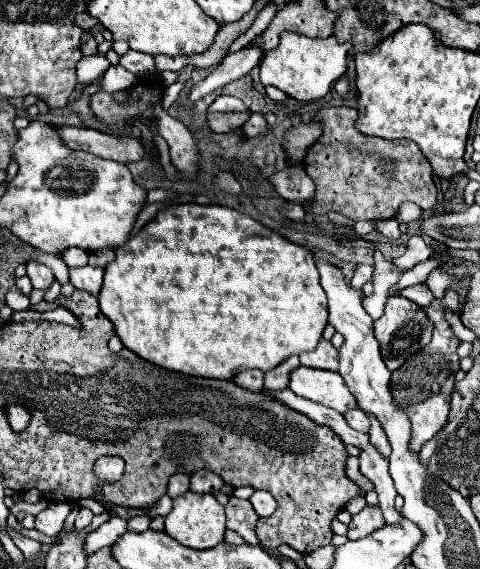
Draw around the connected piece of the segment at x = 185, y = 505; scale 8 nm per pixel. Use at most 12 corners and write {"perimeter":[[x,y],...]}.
{"perimeter":[[194,491],[174,499],[164,531],[186,547],[224,541],[224,505]]}

